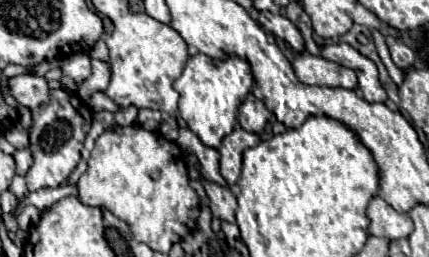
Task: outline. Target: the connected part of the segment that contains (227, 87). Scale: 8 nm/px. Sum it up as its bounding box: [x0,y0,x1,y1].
[173,53,251,149]

